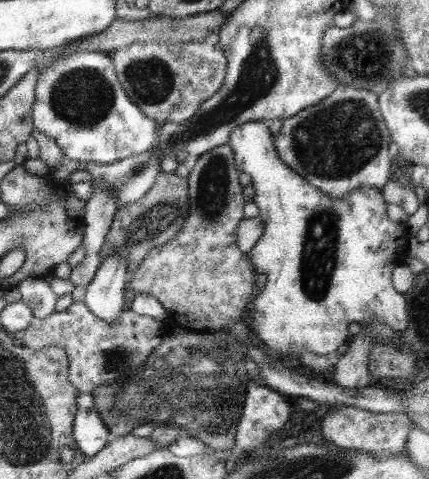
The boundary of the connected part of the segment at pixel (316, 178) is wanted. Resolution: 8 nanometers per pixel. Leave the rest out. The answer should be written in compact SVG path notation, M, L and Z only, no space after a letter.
M337 87L319 103L281 120L281 127L273 138L279 160L333 199L341 199L363 186L380 191L391 171L389 143L387 129L377 109L377 97L365 89L347 87Z

